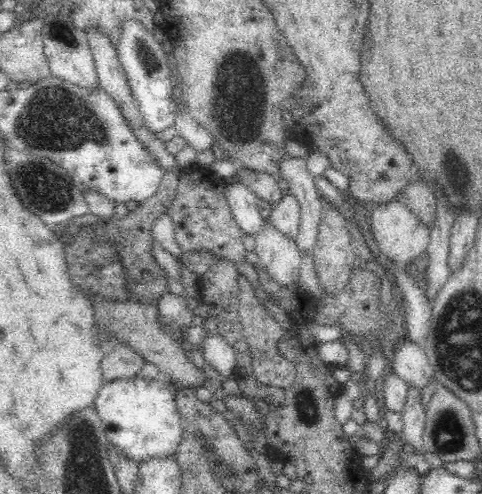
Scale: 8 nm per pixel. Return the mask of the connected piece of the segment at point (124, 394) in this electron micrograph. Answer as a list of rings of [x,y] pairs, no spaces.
[[[134,375],[132,378],[117,378],[103,383],[96,395],[96,408],[106,426],[110,444],[137,464],[150,458],[174,457],[185,427],[184,418],[175,403],[177,389],[170,378],[162,375],[159,379]]]

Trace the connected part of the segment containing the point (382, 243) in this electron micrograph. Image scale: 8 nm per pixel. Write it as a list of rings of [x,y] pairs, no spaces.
[[[388,201],[375,206],[371,214],[370,226],[374,238],[382,253],[387,258],[398,263],[407,263],[416,260],[416,257],[427,252],[431,227],[424,225],[406,205],[400,201]]]

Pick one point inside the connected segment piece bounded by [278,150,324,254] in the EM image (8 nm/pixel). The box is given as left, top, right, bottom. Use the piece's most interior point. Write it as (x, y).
(293, 169)

